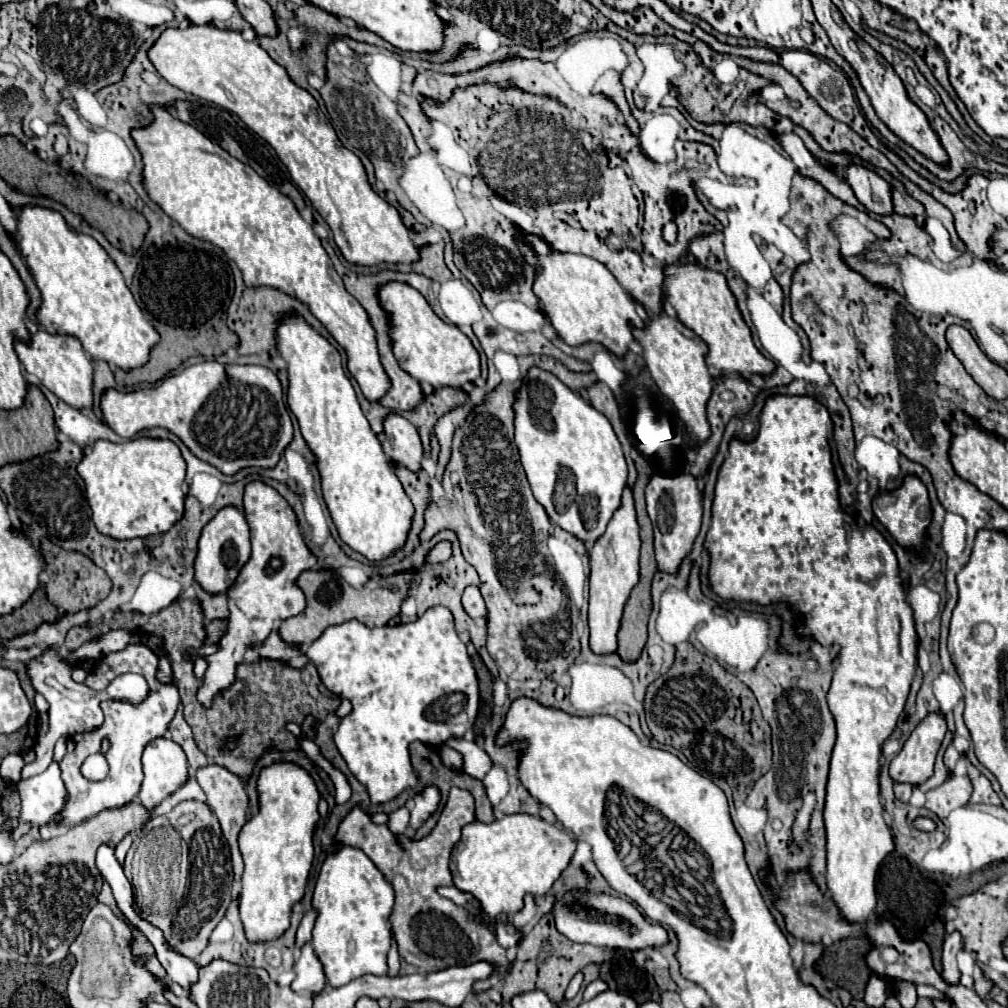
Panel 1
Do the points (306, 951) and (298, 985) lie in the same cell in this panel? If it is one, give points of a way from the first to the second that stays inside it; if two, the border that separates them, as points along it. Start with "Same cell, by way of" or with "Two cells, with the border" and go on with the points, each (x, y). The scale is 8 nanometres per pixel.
Same cell, by way of (303, 968)

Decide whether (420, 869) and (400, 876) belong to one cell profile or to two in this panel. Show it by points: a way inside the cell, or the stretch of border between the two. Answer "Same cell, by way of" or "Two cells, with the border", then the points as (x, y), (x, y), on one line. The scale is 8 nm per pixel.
Same cell, by way of (406, 890)

